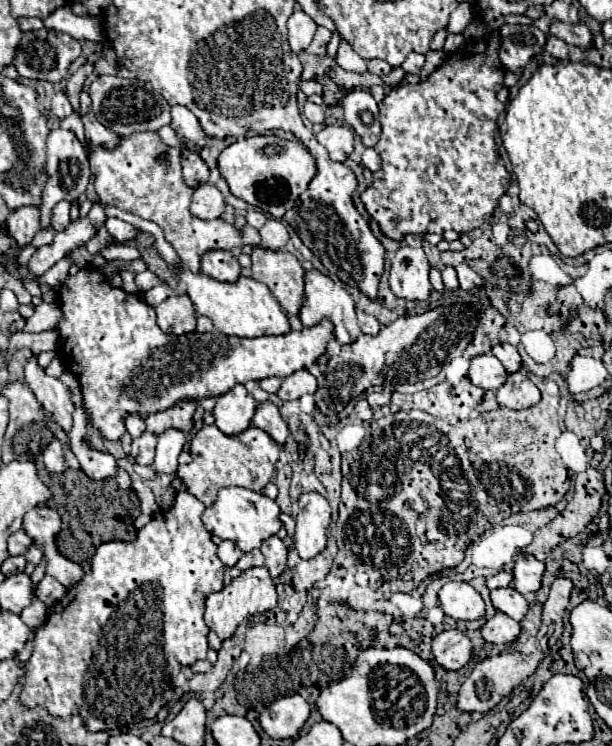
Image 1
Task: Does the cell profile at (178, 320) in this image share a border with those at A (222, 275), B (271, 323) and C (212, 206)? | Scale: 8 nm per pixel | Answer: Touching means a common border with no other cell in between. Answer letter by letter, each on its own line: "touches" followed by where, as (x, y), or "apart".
A: apart
B: touches (191, 302)
C: apart

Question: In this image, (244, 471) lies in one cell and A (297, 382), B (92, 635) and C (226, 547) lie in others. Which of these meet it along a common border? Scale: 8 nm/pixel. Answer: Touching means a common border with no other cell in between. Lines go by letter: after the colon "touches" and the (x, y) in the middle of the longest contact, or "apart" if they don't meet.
A: apart
B: touches (193, 494)
C: apart

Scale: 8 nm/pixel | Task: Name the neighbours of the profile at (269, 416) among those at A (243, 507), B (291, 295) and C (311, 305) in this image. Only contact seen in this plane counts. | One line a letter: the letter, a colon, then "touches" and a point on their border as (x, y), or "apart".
A: apart
B: apart
C: apart

